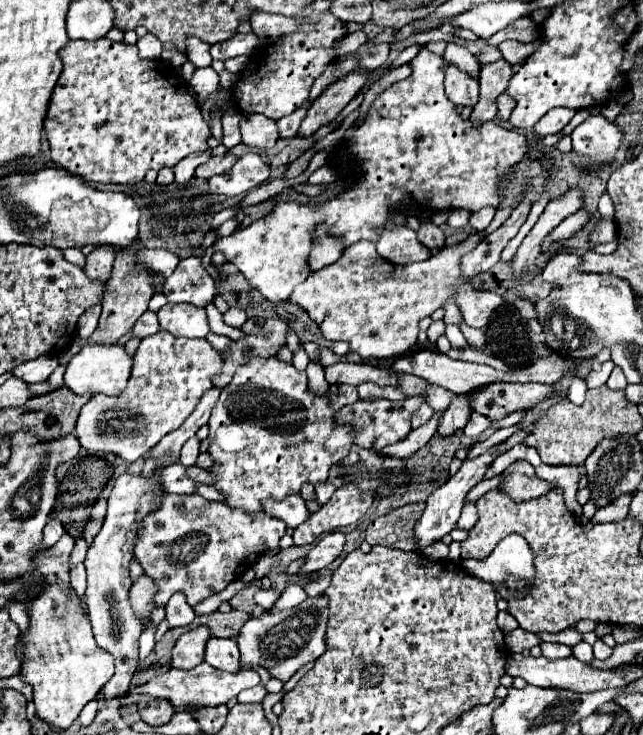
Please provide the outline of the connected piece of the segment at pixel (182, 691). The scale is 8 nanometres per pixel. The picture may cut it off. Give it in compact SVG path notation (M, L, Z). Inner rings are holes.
M201 663L201 665L197 665L193 669L187 669L187 671L183 671L183 669L171 669L165 675L159 675L159 677L151 679L145 685L129 689L129 693L127 693L127 697L125 697L123 703L125 705L135 703L139 693L147 693L151 697L163 697L163 699L167 699L169 703L173 703L173 707L187 707L187 705L215 707L215 705L223 705L229 699L237 697L239 691L243 691L247 687L255 687L255 685L259 685L259 673L255 669L243 669L243 671L235 673L235 675L231 675L231 673L225 673L225 671L219 671L219 669L211 667L209 663Z

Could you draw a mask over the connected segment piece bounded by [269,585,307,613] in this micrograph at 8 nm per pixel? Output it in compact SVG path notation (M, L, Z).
M289 585L289 587L285 587L285 591L281 593L281 597L275 601L275 605L269 609L269 613L293 609L293 607L297 607L305 597L307 597L307 593L303 591L303 587L299 587L299 585Z

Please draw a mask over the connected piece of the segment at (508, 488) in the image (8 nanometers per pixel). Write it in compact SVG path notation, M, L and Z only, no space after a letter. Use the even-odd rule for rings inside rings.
M521 459L511 463L499 475L499 479L501 479L499 491L509 495L511 499L515 499L517 503L531 501L535 497L541 497L549 489L553 489L547 481L543 481L535 475L535 469L527 461L521 461Z

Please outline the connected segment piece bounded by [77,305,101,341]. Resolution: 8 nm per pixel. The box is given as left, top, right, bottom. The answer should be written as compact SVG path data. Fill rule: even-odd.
M91 307L87 309L81 317L79 317L79 337L83 341L87 341L91 337L91 333L97 329L97 321L99 321L99 315L101 315L101 307Z

